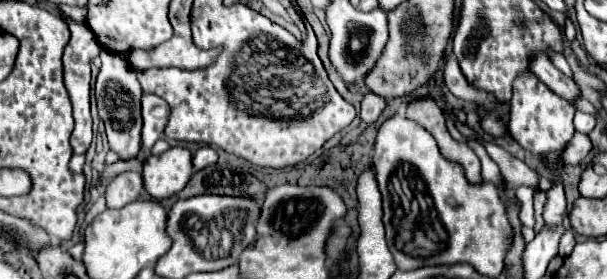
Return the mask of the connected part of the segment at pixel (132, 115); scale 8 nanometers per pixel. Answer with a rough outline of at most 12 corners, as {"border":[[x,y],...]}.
{"border":[[106,49],[96,101],[110,149],[140,153],[136,71]]}

